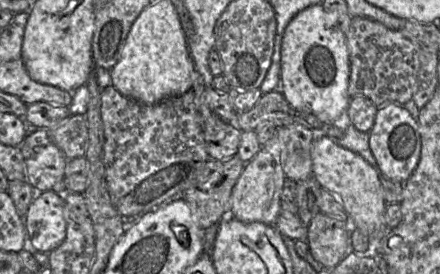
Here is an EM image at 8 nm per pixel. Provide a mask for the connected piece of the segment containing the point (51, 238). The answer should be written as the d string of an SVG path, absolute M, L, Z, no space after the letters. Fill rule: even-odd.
M52 191L37 193L23 219L32 246L39 252L50 253L66 237L64 194Z

